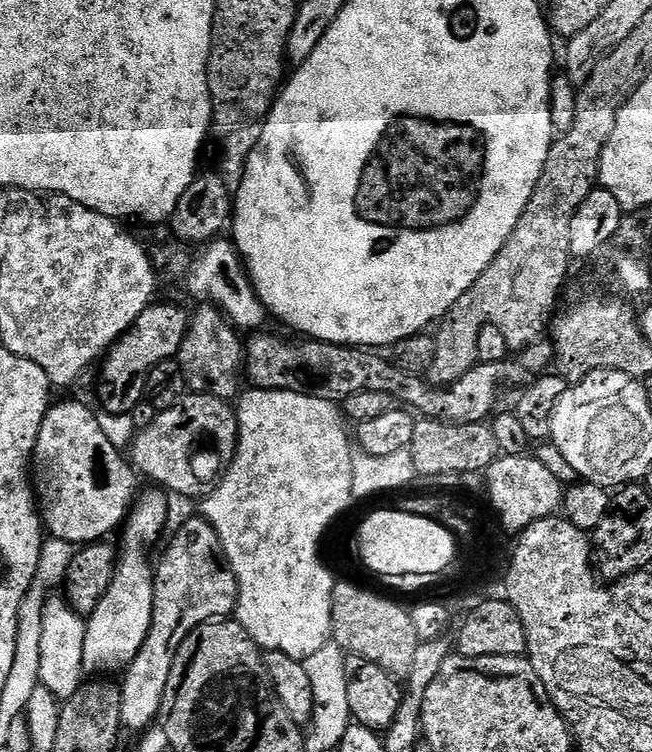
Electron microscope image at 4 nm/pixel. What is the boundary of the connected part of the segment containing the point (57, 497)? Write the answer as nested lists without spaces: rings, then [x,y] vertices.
[[[76,400],[53,403],[46,418],[42,418],[42,430],[38,430],[36,449],[32,451],[31,475],[34,477],[34,496],[38,501],[38,511],[43,527],[49,537],[57,536],[68,544],[87,546],[103,541],[112,531],[119,529],[132,510],[138,495],[135,467],[116,449],[114,441],[108,437],[100,420],[84,404]]]

